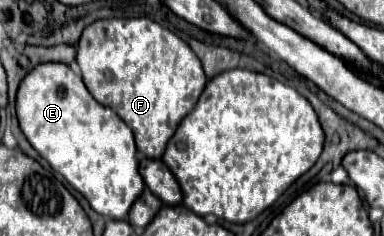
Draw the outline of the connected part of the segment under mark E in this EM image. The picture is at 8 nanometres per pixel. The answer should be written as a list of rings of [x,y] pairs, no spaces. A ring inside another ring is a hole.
[[[51,63],[39,65],[23,85],[19,85],[17,93],[17,117],[21,131],[25,133],[31,147],[57,171],[61,173],[71,187],[75,187],[89,205],[103,217],[109,219],[127,219],[131,205],[139,199],[145,189],[143,177],[139,175],[137,147],[133,141],[133,131],[113,113],[113,109],[97,103],[87,91],[83,79],[71,71],[67,65]]]

